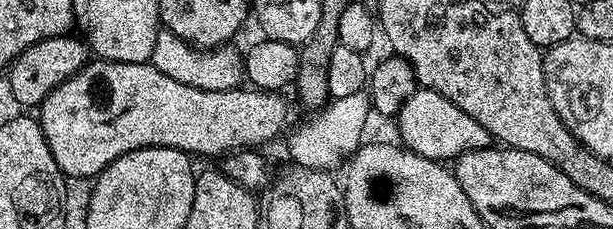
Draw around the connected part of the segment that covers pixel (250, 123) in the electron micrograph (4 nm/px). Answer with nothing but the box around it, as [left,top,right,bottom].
[38,57,289,180]

